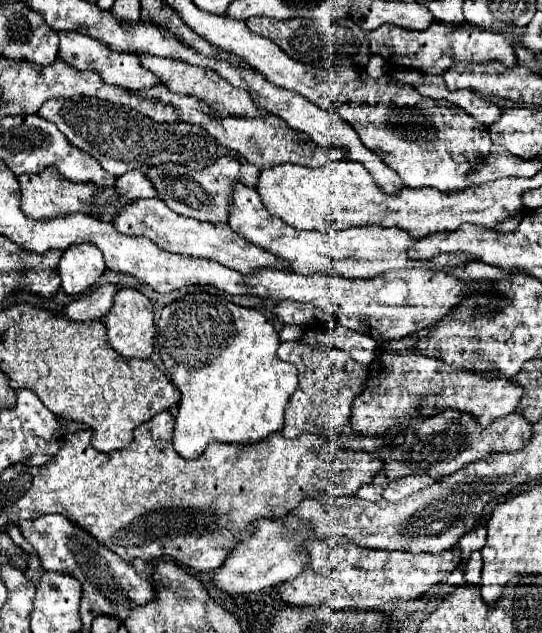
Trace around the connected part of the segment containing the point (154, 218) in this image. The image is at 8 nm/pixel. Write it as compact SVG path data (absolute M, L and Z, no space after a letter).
M137 199L131 205L125 205L115 215L113 225L117 231L125 235L139 235L151 239L163 251L217 261L233 271L239 271L241 275L249 275L259 269L277 269L277 271L289 269L281 257L275 257L273 253L249 243L245 237L235 233L229 225L213 225L213 223L201 223L197 219L181 217L175 211L171 211L161 199Z

